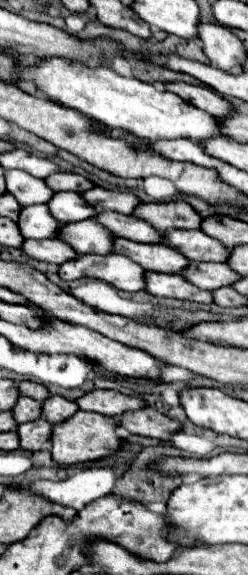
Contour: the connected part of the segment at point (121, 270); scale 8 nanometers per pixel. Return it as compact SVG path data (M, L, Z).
M87 254L59 266L59 276L63 280L95 278L125 292L145 290L143 272L145 270L137 262L133 262L123 254L109 254L109 256Z

